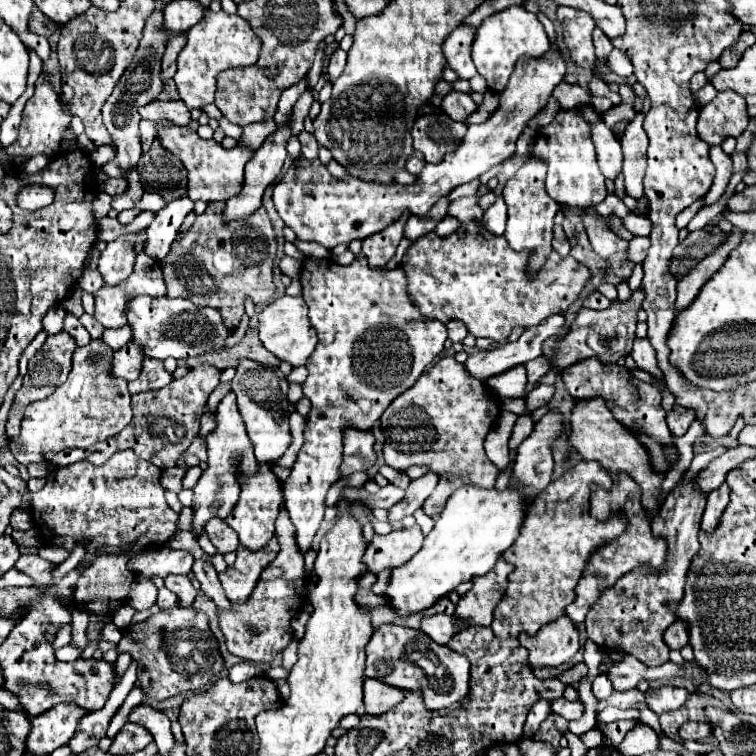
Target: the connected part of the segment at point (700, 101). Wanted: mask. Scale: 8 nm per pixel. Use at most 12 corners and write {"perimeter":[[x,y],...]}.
{"perimeter":[[707,83],[694,94],[698,108],[703,107],[716,97],[717,90]]}

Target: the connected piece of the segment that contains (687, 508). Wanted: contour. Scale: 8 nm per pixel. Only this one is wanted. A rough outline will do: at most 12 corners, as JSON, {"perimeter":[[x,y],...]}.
{"perimeter":[[668,493],[654,535],[666,563],[626,573],[586,615],[602,653],[668,661],[662,633],[684,597],[706,495]]}

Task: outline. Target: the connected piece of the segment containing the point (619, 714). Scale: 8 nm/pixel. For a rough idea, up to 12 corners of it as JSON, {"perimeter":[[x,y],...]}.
{"perimeter":[[608,706],[597,716],[600,723],[640,718],[637,709],[618,709]]}

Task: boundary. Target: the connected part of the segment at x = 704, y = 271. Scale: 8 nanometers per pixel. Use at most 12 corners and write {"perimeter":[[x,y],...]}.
{"perimeter":[[742,235],[702,259],[678,283],[676,315],[692,305],[700,289],[722,267]]}

